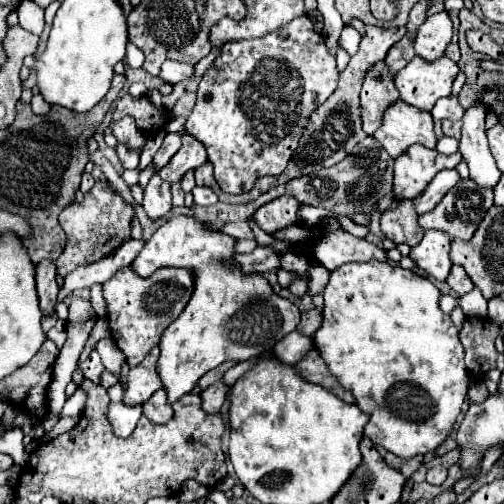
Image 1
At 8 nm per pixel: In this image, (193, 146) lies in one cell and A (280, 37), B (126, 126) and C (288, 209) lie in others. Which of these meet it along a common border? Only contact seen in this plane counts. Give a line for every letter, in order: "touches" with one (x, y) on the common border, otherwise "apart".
A: touches (200, 142)
B: apart
C: apart

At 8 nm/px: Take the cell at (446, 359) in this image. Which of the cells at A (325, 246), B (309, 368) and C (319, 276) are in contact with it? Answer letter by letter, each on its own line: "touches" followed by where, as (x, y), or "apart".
A: touches (358, 262)
B: touches (333, 375)
C: touches (326, 283)

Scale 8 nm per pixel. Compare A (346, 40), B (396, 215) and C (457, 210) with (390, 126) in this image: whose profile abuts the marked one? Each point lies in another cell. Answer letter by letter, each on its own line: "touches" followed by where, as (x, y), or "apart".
A: apart
B: apart
C: apart

